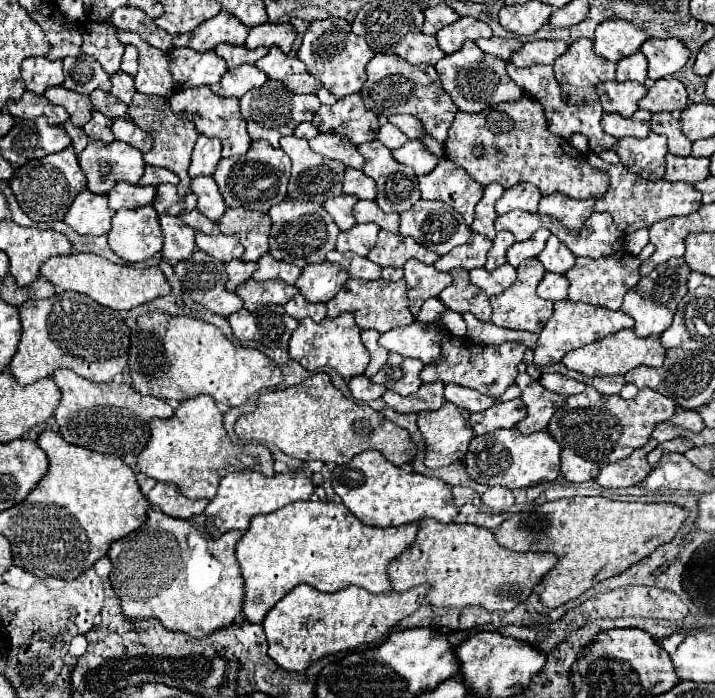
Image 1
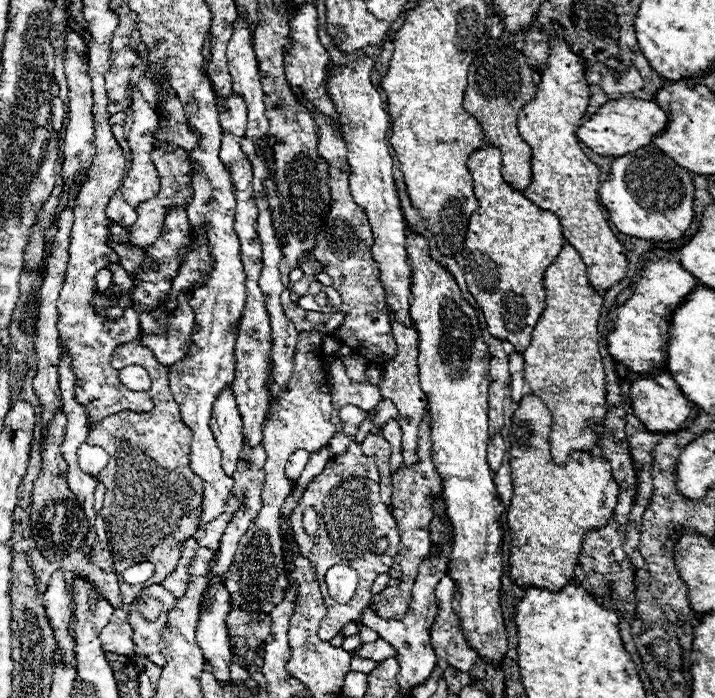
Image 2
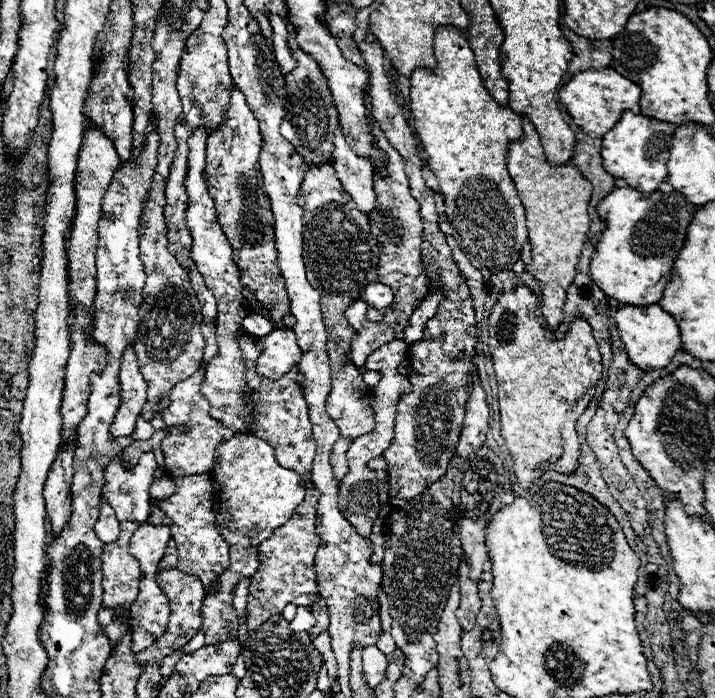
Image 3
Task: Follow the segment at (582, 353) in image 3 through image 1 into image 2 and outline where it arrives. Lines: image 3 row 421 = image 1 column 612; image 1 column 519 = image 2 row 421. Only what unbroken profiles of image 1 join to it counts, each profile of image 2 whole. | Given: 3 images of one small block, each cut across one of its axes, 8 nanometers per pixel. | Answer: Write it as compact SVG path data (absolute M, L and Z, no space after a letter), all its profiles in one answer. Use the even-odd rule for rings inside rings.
M526 394L518 406L518 410L512 416L510 426L510 460L512 466L512 482L514 482L514 496L512 504L508 508L508 526L512 534L512 546L510 546L510 578L520 588L536 586L536 588L548 588L550 592L562 590L566 584L570 584L570 578L574 574L574 568L578 564L580 556L580 544L588 530L596 530L600 526L606 526L608 520L614 514L614 508L618 504L618 484L612 478L612 470L608 460L596 458L588 452L572 452L568 462L564 466L554 464L550 456L550 412L544 406L540 398L534 394Z

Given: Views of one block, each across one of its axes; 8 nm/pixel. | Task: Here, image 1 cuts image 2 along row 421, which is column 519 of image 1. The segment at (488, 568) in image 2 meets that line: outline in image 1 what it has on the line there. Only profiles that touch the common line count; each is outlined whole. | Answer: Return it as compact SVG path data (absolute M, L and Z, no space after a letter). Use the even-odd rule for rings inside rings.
M516 428L512 430L494 430L482 436L474 436L464 466L472 480L486 486L504 486L504 488L526 488L510 482L520 484L540 484L540 482L552 482L560 476L560 446L558 442L546 432L536 434L522 434Z

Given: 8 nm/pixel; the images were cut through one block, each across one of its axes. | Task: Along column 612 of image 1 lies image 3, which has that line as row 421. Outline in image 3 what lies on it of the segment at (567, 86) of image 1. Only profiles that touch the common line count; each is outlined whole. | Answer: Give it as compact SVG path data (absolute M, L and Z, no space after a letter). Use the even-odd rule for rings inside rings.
M78 310L76 312L76 326L74 326L74 332L72 332L72 352L70 352L70 358L68 358L68 364L66 364L66 388L64 388L62 406L60 406L60 412L62 412L62 442L68 438L68 432L74 426L78 426L78 422L88 412L86 402L88 402L88 396L90 396L90 374L92 372L102 372L104 366L106 366L106 350L96 346L94 340L90 340L88 346L86 346L86 336L84 336L82 328L88 326L88 324L92 324L92 312L84 314L82 310Z

